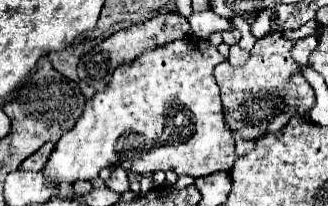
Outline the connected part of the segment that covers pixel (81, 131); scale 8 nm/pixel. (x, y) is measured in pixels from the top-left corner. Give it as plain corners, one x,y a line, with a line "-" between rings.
192,36
118,66
108,88
86,102
74,128
58,140
42,170
44,178
52,184
94,180
110,164
138,174
174,170
194,178
230,170
236,160
234,134
224,124
220,88
212,74
220,62
224,56
216,46

